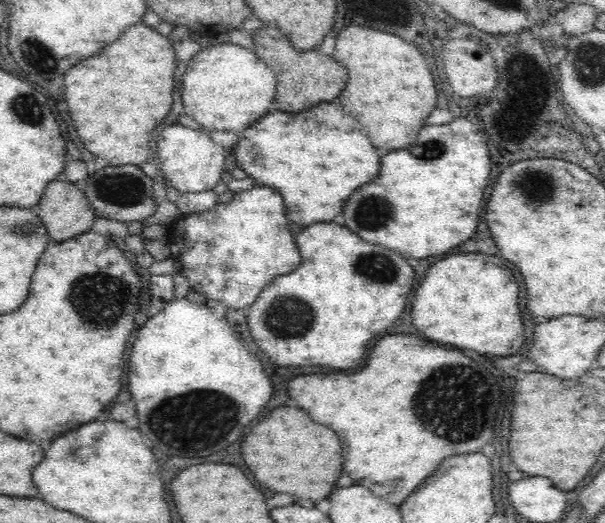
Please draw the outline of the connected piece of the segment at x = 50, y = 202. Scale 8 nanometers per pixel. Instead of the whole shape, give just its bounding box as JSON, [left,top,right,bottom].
[35,178,96,242]

